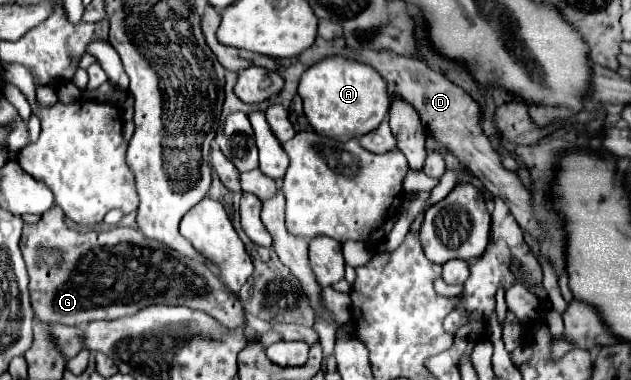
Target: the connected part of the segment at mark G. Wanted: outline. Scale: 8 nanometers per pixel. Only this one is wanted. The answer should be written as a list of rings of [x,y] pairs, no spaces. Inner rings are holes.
[[[53,206],[37,224],[23,226],[19,248],[31,278],[31,306],[41,322],[85,326],[95,320],[131,316],[151,304],[171,304],[203,310],[227,328],[245,326],[237,296],[223,288],[211,268],[145,238],[137,228],[115,226],[105,232],[77,232],[65,224],[63,210]],[[43,250],[59,252],[59,262],[55,266],[47,264]]]

